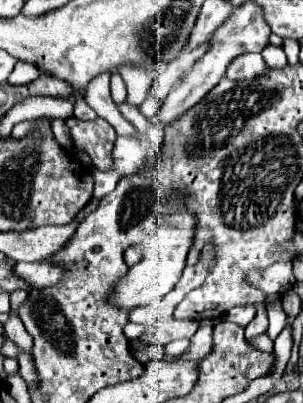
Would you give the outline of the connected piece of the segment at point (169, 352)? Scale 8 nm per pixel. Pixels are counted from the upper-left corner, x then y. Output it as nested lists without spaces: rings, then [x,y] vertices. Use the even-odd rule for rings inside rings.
[[[180,339],[165,346],[166,356],[178,356],[184,353],[184,349],[190,347],[190,339]]]

